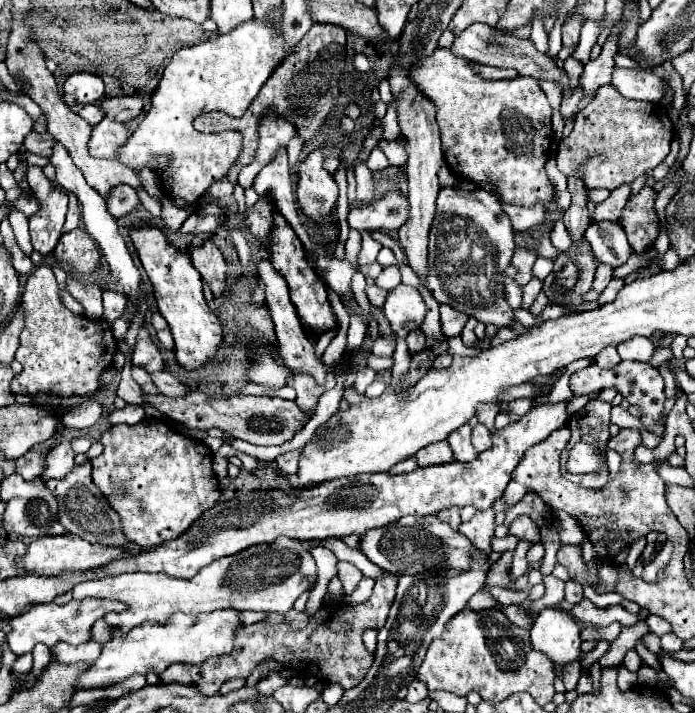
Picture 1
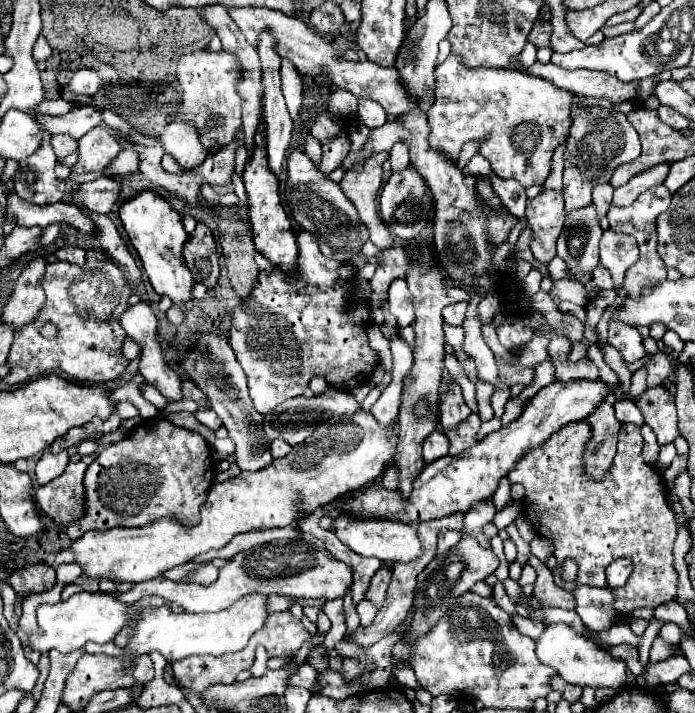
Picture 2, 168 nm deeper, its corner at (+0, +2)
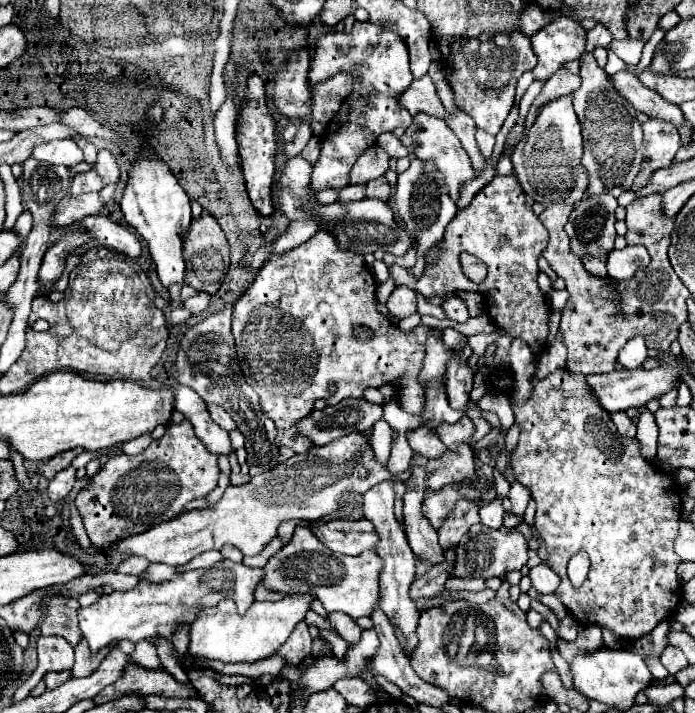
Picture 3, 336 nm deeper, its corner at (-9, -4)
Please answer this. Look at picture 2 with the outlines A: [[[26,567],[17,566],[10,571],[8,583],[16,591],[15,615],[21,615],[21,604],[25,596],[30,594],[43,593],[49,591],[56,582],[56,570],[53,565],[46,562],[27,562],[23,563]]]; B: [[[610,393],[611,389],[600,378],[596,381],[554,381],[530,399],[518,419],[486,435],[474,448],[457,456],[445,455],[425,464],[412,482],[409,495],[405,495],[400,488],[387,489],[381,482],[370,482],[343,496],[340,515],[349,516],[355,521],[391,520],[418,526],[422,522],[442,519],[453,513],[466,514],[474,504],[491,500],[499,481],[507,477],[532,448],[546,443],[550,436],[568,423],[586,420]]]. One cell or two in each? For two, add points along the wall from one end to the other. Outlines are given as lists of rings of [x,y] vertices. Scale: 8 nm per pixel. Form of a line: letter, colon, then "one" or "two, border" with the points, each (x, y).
A: one
B: one

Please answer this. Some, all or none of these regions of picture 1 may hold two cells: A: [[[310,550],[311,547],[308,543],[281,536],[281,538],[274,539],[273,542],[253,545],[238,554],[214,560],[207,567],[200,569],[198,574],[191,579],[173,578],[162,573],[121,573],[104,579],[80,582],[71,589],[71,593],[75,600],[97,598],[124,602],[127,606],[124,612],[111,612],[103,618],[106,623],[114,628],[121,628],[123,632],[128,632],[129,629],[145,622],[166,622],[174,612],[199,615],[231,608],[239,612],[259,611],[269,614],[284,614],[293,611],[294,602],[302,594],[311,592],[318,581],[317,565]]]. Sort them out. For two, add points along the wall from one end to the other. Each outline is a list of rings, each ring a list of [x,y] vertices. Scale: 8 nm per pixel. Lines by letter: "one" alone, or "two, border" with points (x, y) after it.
A: one

